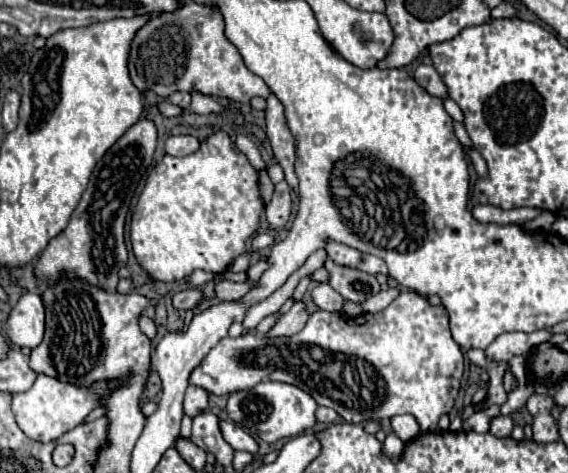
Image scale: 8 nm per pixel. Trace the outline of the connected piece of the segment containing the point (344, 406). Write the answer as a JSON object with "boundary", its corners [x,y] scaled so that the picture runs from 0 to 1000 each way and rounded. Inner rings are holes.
{"boundary":[[[706,617],[674,660],[639,664],[629,672],[604,668],[600,660],[558,655],[544,668],[540,689],[512,715],[456,715],[452,706],[431,702],[421,715],[393,715],[354,770],[336,786],[333,812],[350,816],[379,837],[410,833],[445,812],[488,803],[516,812],[544,829],[562,858],[586,863],[597,879],[621,896],[643,896],[650,888],[674,888],[695,875],[724,875],[734,884],[741,913],[766,913],[776,875],[794,871],[798,850],[808,833],[815,795],[815,748],[790,702],[787,660],[780,647],[759,647],[752,630],[734,617]]]}

